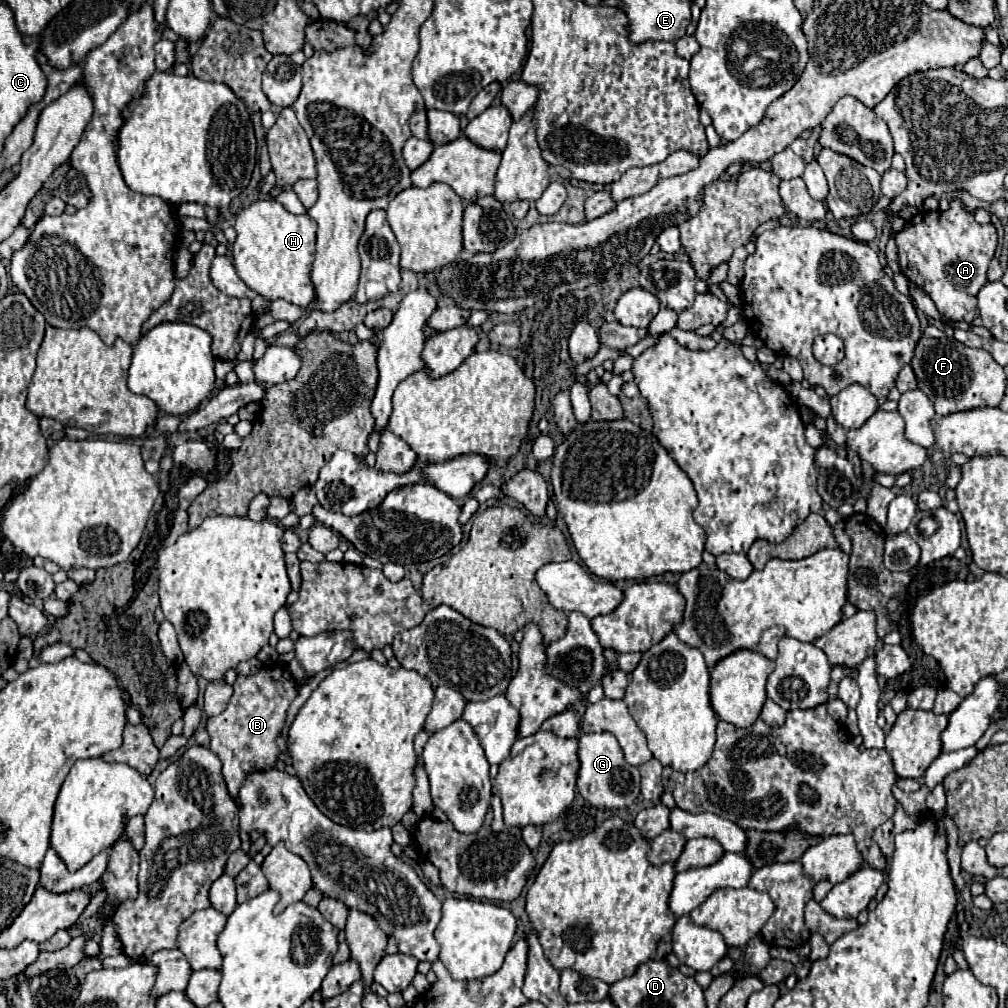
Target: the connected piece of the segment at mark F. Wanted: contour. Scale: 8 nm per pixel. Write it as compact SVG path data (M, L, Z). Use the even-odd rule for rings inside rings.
M922 336L914 348L910 366L916 374L918 388L932 400L938 416L946 416L950 412L966 408L998 406L1006 390L1006 374L1002 366L986 350L968 348L962 342L948 336L942 338Z

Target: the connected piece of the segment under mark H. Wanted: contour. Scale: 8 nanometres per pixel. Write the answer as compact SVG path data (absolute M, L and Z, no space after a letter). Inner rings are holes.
M258 200L238 212L234 228L238 234L236 242L232 244L234 268L248 288L268 300L282 298L300 308L306 308L316 300L310 280L316 228L308 214L296 216L276 200Z

